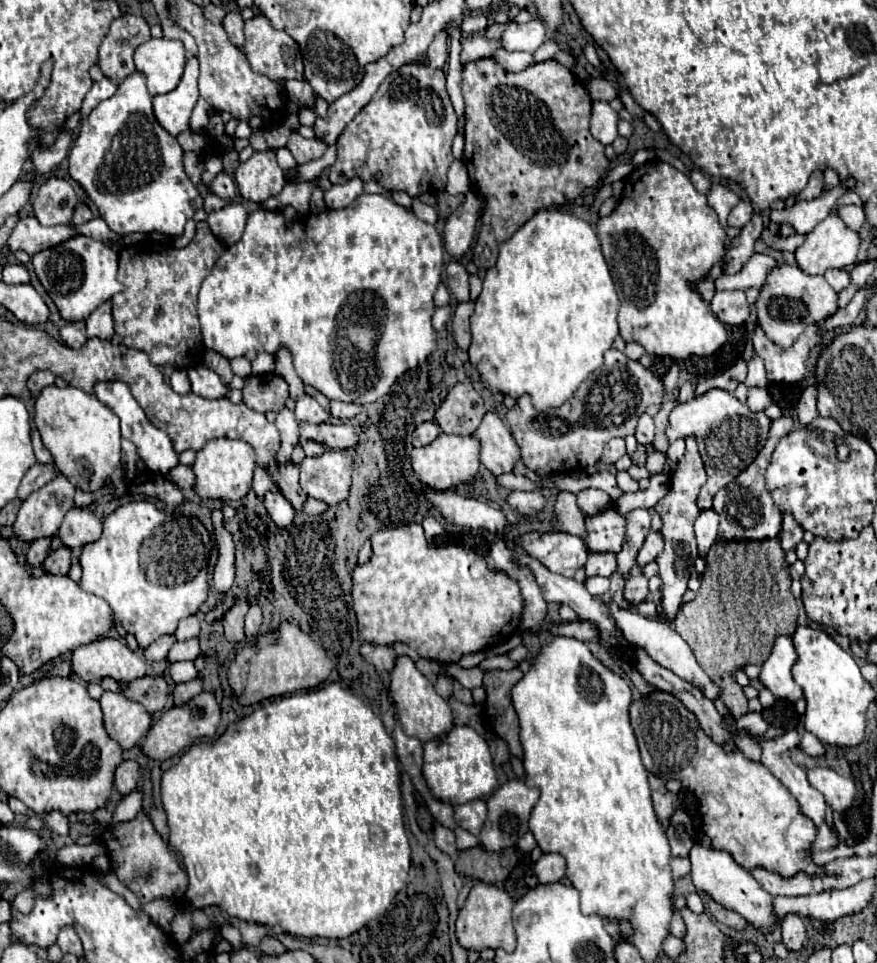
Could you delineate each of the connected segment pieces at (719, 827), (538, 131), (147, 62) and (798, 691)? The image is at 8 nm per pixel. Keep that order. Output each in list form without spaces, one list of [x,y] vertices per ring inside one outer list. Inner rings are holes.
[[[653,691],[647,697],[635,699],[631,705],[631,725],[645,769],[651,773],[669,773],[669,777],[681,779],[695,795],[701,795],[703,831],[715,849],[729,851],[747,871],[763,867],[781,877],[795,877],[795,873],[827,875],[827,869],[811,859],[817,827],[803,815],[795,797],[761,763],[745,759],[741,751],[727,755],[721,745],[715,745],[699,729],[695,715],[677,697],[665,691]],[[693,735],[695,751],[691,757]],[[717,813],[723,815],[717,817]]]
[[[481,57],[475,61],[469,61],[463,65],[463,81],[461,81],[461,91],[463,91],[463,99],[465,99],[465,153],[463,153],[463,163],[469,171],[469,179],[471,179],[471,189],[475,193],[479,193],[485,199],[485,211],[481,217],[481,225],[483,229],[479,231],[477,243],[473,247],[473,261],[479,269],[489,269],[491,265],[495,265],[497,255],[499,255],[499,247],[501,243],[505,243],[521,225],[525,225],[539,209],[551,207],[551,205],[561,205],[565,201],[573,201],[575,197],[579,197],[585,189],[595,187],[603,175],[609,169],[609,161],[603,155],[603,145],[599,141],[593,139],[593,135],[589,133],[589,117],[591,117],[591,97],[589,91],[585,89],[585,85],[571,73],[571,69],[567,69],[565,65],[561,65],[559,61],[551,59],[551,61],[543,61],[543,63],[533,63],[529,67],[525,67],[519,73],[509,73],[507,69],[503,69],[503,65],[499,61],[495,61],[493,57]]]
[[[149,39],[135,51],[135,67],[147,77],[151,95],[173,91],[185,71],[185,47],[175,39]]]
[[[779,637],[773,645],[771,655],[763,663],[759,679],[777,697],[787,701],[797,701],[803,697],[803,689],[793,679],[793,665],[797,663],[797,651],[791,637]]]

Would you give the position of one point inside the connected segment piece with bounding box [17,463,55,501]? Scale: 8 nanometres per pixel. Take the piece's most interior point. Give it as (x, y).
(39, 475)

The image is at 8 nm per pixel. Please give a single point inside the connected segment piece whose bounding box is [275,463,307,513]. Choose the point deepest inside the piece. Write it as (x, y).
(288, 477)

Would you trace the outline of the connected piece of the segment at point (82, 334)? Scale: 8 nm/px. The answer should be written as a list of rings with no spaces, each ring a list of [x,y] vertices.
[[[75,321],[75,323],[67,323],[65,327],[59,329],[63,341],[73,347],[73,349],[79,349],[81,345],[85,345],[87,341],[87,331],[85,331],[85,321]]]

